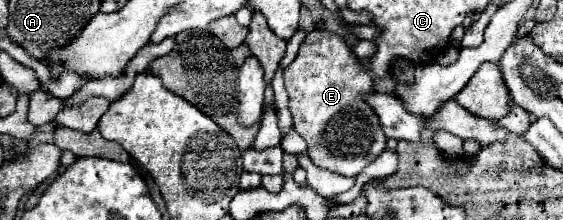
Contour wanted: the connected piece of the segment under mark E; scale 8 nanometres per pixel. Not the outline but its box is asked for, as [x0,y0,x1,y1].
[284,30,386,176]

